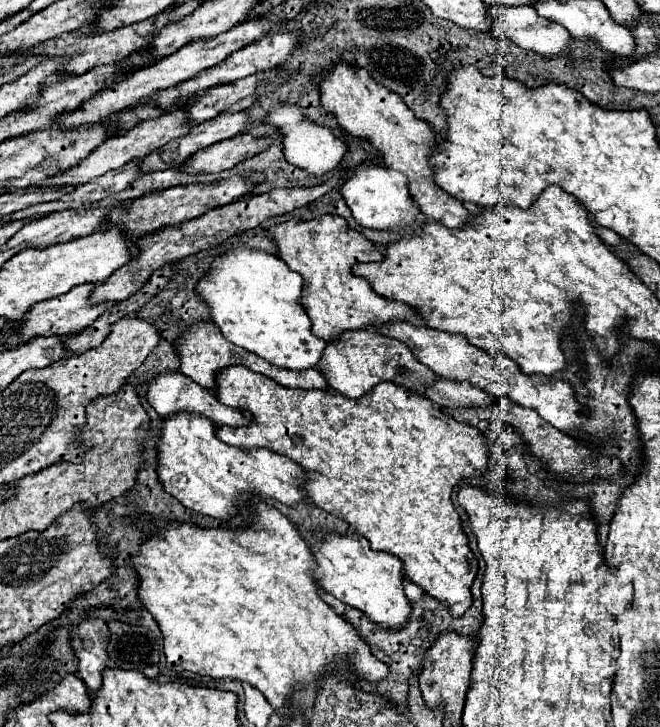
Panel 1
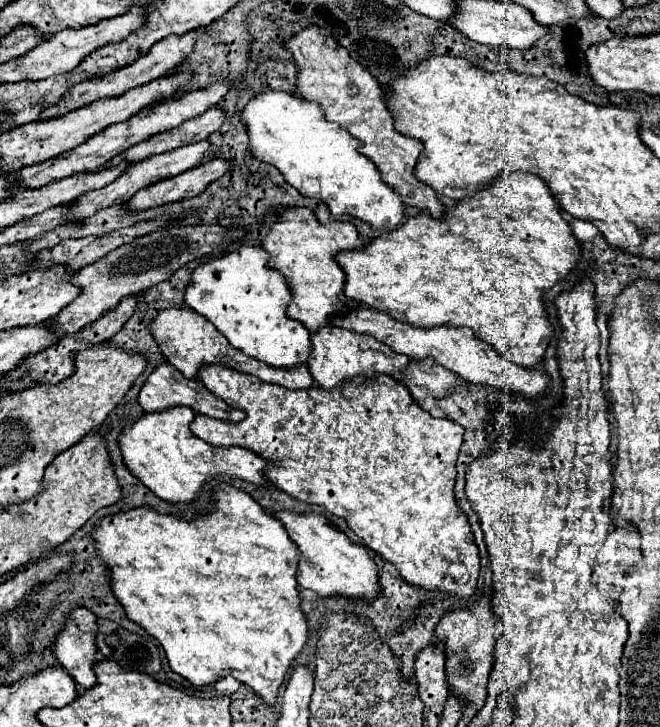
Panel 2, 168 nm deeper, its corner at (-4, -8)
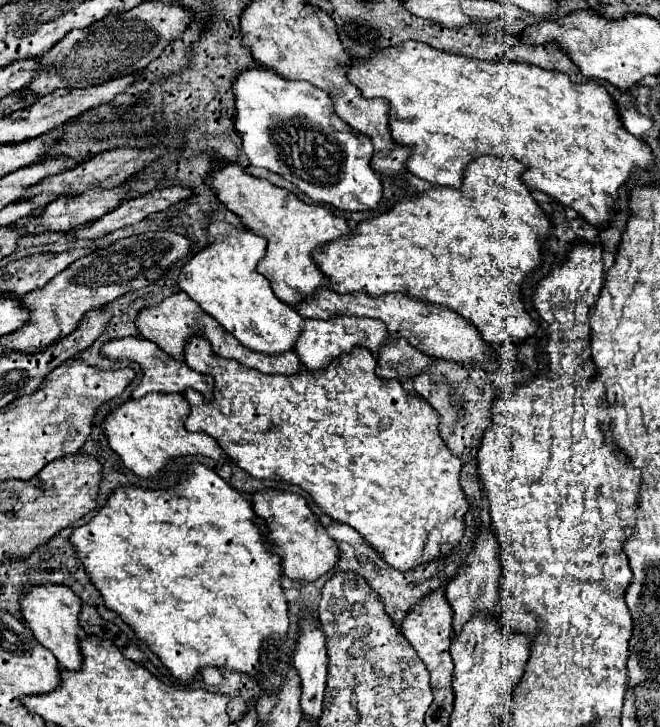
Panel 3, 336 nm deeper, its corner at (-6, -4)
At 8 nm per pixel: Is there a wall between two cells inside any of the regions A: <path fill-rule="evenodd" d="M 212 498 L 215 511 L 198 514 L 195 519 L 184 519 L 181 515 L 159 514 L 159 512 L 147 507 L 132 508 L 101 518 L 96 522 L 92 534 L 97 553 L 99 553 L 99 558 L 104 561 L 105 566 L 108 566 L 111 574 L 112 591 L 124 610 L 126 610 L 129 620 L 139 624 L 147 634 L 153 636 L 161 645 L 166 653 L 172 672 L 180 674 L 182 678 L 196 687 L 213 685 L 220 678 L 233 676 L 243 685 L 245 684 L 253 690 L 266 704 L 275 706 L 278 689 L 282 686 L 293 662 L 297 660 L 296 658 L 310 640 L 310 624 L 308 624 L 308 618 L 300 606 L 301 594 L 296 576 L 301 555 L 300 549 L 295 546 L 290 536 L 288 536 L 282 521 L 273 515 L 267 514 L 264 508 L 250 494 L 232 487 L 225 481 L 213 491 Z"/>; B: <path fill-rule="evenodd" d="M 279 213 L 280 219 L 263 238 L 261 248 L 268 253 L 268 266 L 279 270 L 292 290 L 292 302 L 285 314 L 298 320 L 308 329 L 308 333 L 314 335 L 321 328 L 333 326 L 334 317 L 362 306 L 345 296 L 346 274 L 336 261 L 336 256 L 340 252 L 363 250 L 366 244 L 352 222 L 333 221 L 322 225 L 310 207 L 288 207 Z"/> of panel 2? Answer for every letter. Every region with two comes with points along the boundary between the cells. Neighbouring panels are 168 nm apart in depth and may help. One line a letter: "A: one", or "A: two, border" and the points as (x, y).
A: one
B: one

